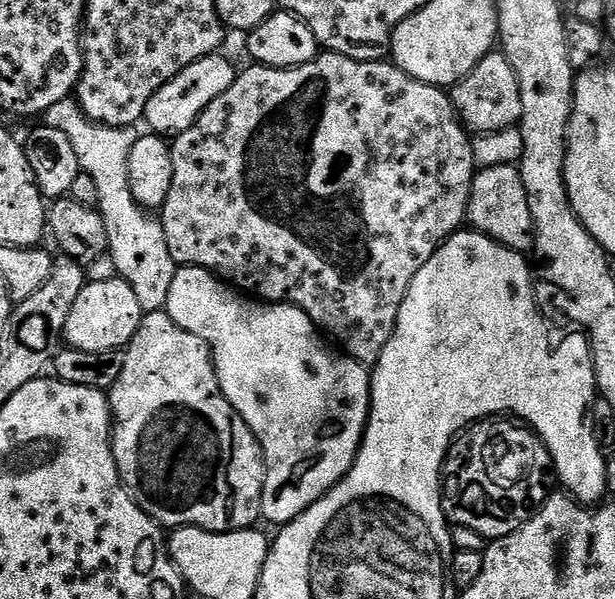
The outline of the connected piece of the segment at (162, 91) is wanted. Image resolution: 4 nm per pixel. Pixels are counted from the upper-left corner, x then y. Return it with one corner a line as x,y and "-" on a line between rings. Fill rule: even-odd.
216,52
210,57
191,63
191,67
179,71
175,79
163,83
163,87
159,87
155,95
151,95
151,103
147,103
143,121
153,128
150,130
156,136
172,139
187,131
187,127
191,127
195,119
199,119
201,112
211,103
215,103
215,99
219,99
219,95
223,95
223,91
227,91
231,83
235,83
238,66
233,66
227,58
221,56
220,52

